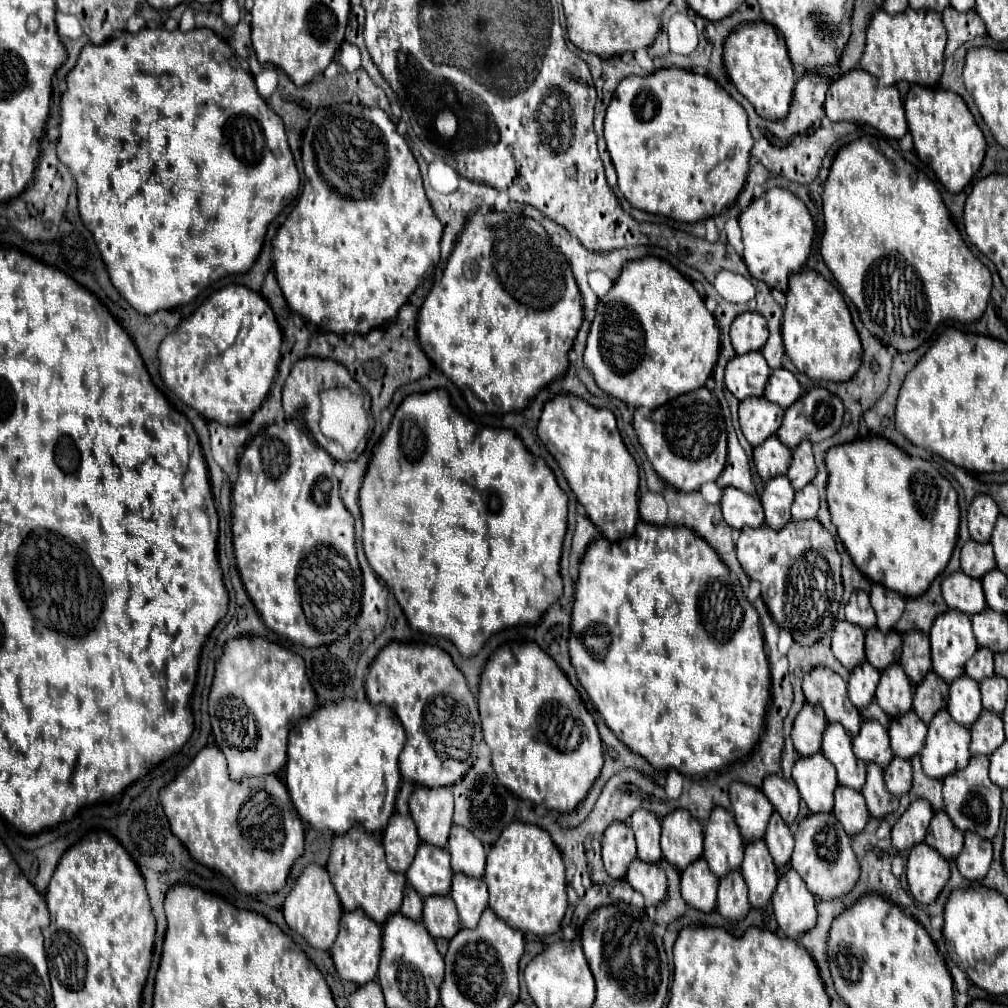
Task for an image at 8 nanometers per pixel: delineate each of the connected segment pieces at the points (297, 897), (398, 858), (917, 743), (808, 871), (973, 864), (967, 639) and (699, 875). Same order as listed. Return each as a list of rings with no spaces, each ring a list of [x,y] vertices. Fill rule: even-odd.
[[[309,865],[301,877],[297,879],[295,887],[291,889],[291,893],[285,899],[283,905],[283,915],[287,925],[301,935],[313,949],[321,949],[321,951],[331,951],[337,931],[339,931],[339,921],[343,915],[343,907],[339,903],[339,897],[335,895],[335,887],[325,871],[325,867],[319,865]]]
[[[395,813],[383,835],[383,847],[387,853],[387,865],[393,871],[405,873],[413,863],[415,851],[419,847],[419,837],[411,815]]]
[[[909,711],[891,721],[889,737],[893,753],[901,759],[911,759],[919,755],[925,745],[927,725],[915,715],[915,711]]]
[[[831,813],[809,815],[799,823],[795,833],[795,851],[791,857],[791,867],[805,881],[807,889],[815,895],[815,899],[839,899],[855,887],[859,879],[859,863],[851,849],[851,837],[839,825],[839,821]]]
[[[965,833],[965,847],[957,857],[957,869],[959,873],[969,879],[969,881],[981,881],[983,875],[987,875],[989,871],[989,863],[991,863],[991,843],[983,841],[979,835],[973,833]]]
[[[951,609],[935,619],[929,643],[933,671],[945,683],[953,683],[959,675],[963,675],[967,659],[971,659],[971,655],[979,649],[971,631],[971,617]]]
[[[701,857],[693,861],[681,873],[681,893],[689,907],[699,909],[703,913],[711,913],[715,909],[719,879],[709,871],[707,861]]]

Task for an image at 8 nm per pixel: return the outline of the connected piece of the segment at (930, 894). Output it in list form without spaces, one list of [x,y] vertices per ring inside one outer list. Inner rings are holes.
[[[925,843],[915,845],[907,859],[907,883],[913,897],[929,905],[937,899],[945,883],[949,881],[949,863]]]

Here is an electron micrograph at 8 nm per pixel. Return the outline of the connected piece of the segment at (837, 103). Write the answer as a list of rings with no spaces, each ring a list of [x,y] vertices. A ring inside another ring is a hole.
[[[853,69],[847,75],[841,75],[831,83],[827,91],[825,111],[831,121],[867,123],[891,139],[901,139],[907,133],[905,109],[903,109],[897,87],[895,85],[879,87],[879,83],[875,83],[875,79],[867,71],[861,71],[861,69]]]

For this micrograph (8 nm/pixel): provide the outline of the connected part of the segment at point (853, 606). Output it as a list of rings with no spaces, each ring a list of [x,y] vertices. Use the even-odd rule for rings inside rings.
[[[857,591],[855,595],[851,595],[851,599],[845,607],[845,617],[849,623],[855,623],[865,631],[875,627],[875,623],[877,623],[875,611],[873,611],[869,595],[865,591]]]

